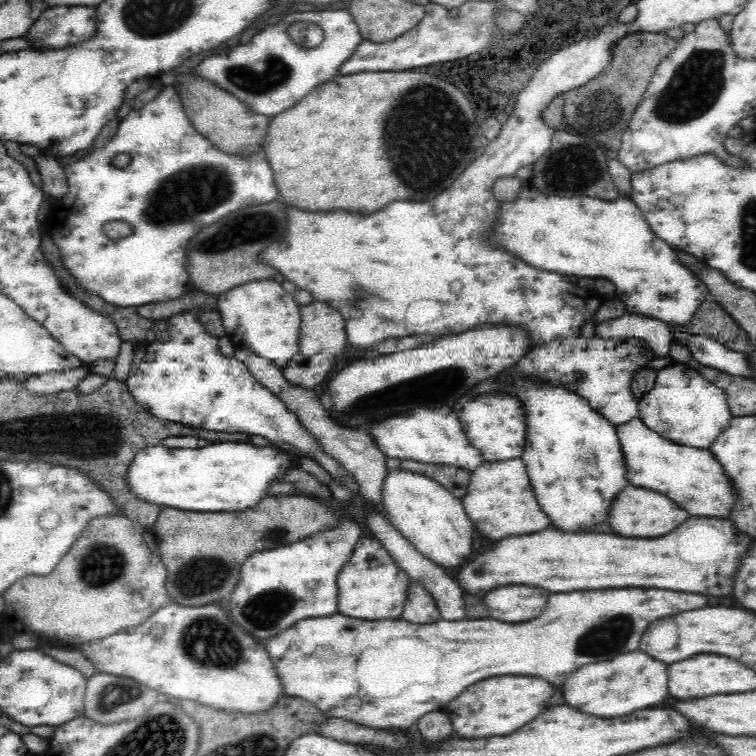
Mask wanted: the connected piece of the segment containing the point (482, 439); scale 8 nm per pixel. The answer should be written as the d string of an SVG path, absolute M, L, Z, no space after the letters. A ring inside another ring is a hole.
M480 396L478 400L456 402L454 412L462 422L468 442L482 454L484 462L522 458L526 444L526 424L520 400L514 400L512 396Z

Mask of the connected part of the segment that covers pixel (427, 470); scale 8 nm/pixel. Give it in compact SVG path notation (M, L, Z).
M400 460L400 468L440 482L458 500L462 500L468 494L468 484L470 484L472 474L464 468L456 468L456 466L448 466L448 464L422 464L416 460Z

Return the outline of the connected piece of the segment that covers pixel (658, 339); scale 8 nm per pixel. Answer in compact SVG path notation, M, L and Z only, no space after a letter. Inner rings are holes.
M624 314L616 320L606 320L596 326L596 336L602 338L640 338L656 352L658 356L666 356L672 346L670 326L662 320L640 316L640 314Z

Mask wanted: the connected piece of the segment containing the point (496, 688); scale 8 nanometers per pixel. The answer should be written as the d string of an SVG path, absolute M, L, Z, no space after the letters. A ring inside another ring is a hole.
M494 676L490 680L468 686L458 698L450 700L450 704L442 712L452 722L460 740L508 736L524 728L524 724L528 724L536 716L540 716L544 708L550 708L552 694L554 686L536 676Z

